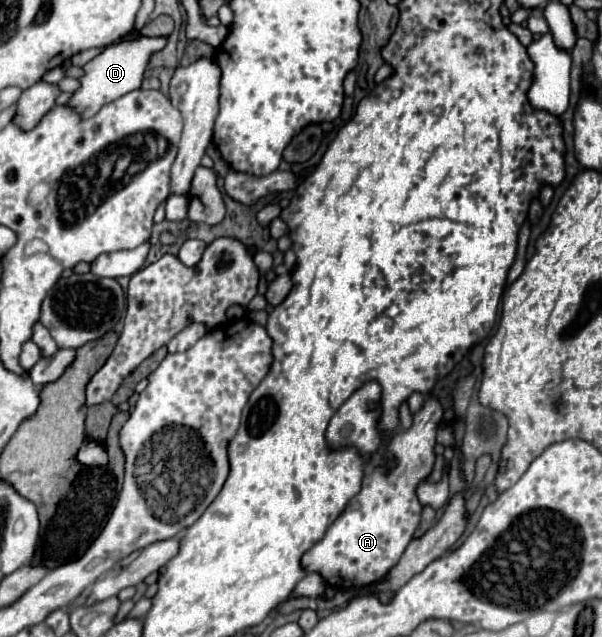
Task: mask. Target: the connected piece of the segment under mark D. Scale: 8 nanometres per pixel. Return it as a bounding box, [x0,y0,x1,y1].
[65,36,169,118]

